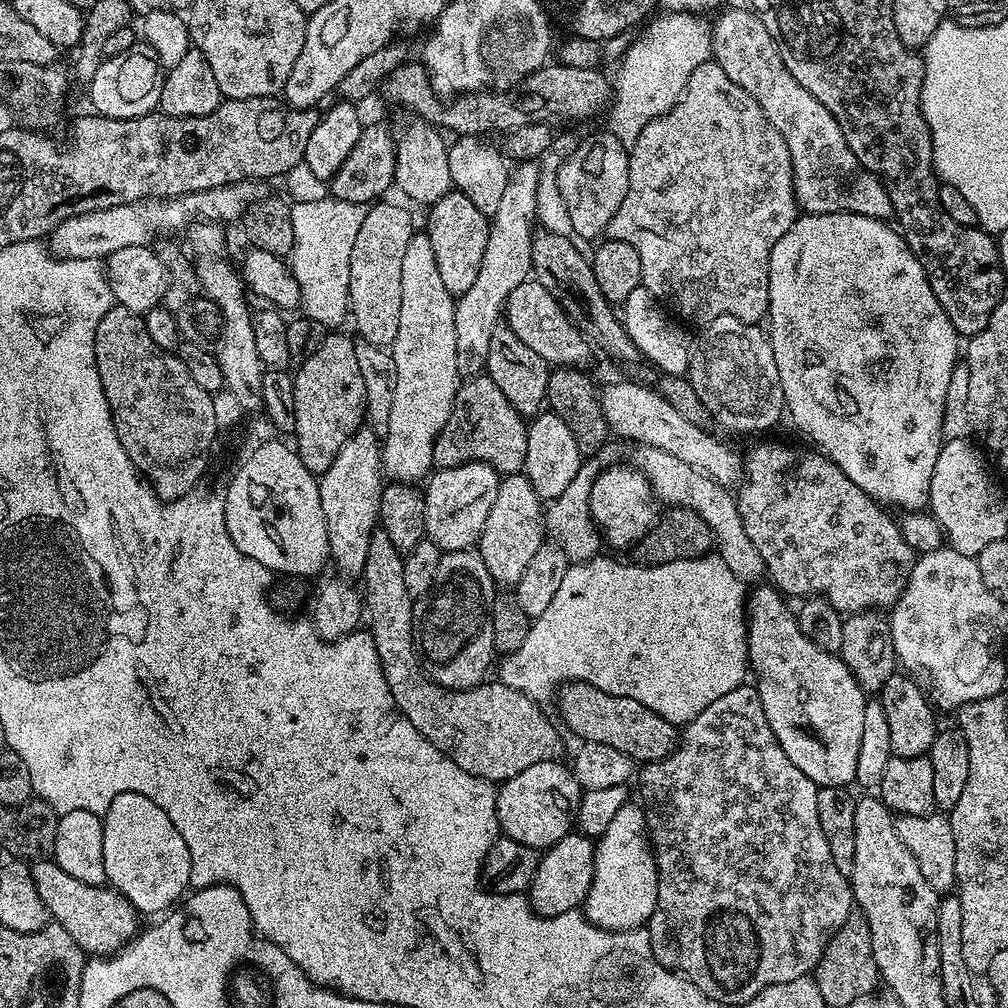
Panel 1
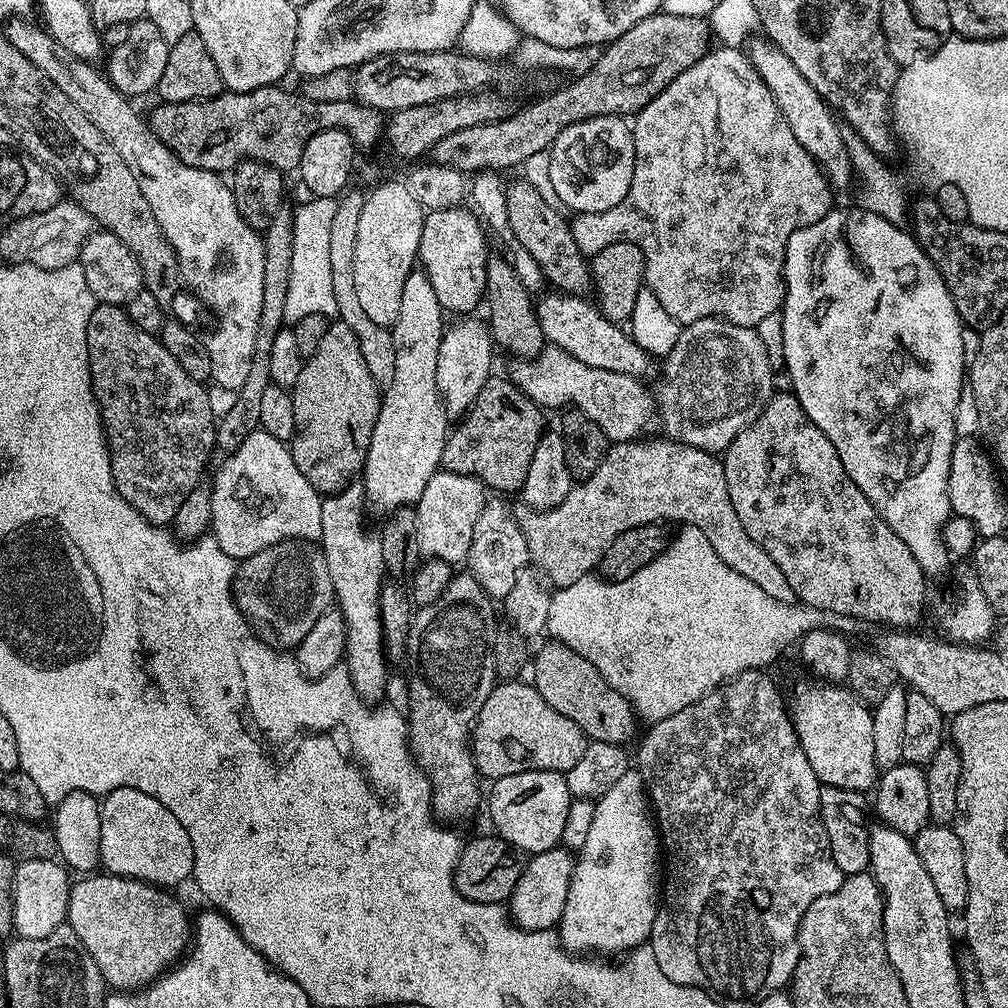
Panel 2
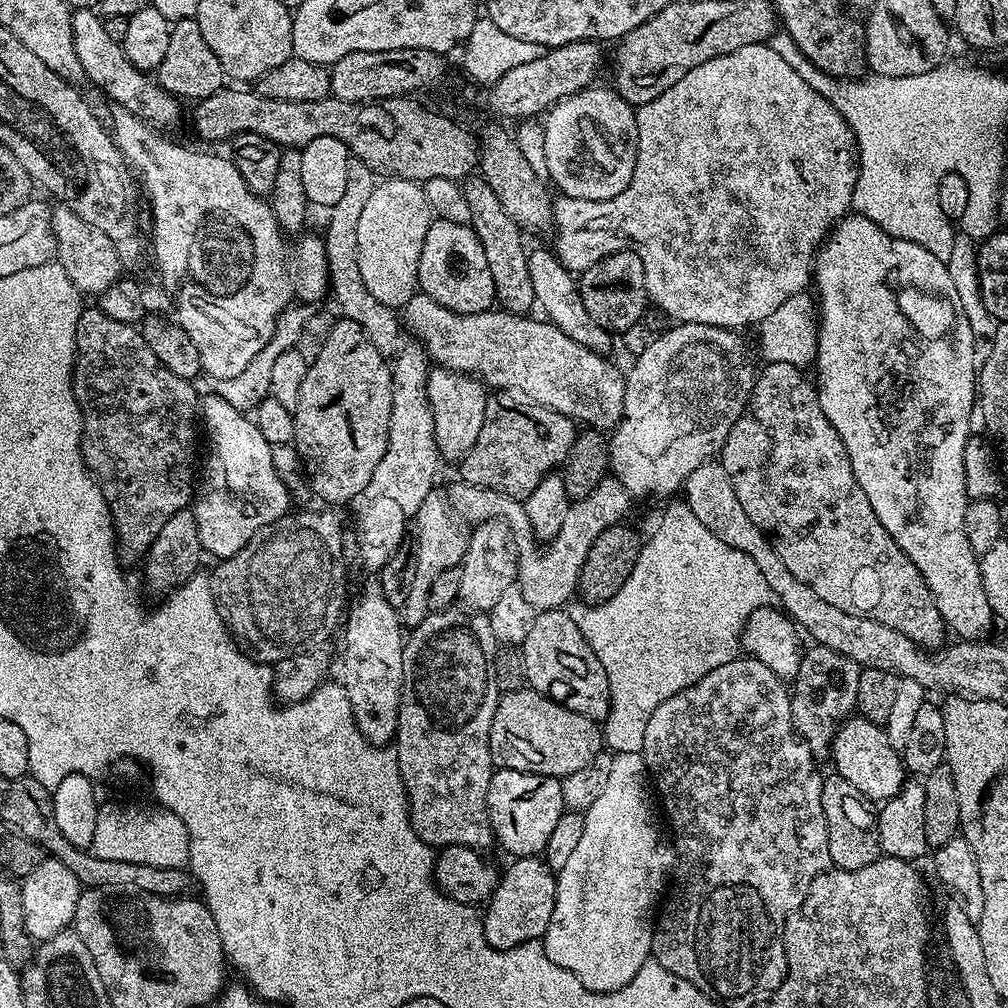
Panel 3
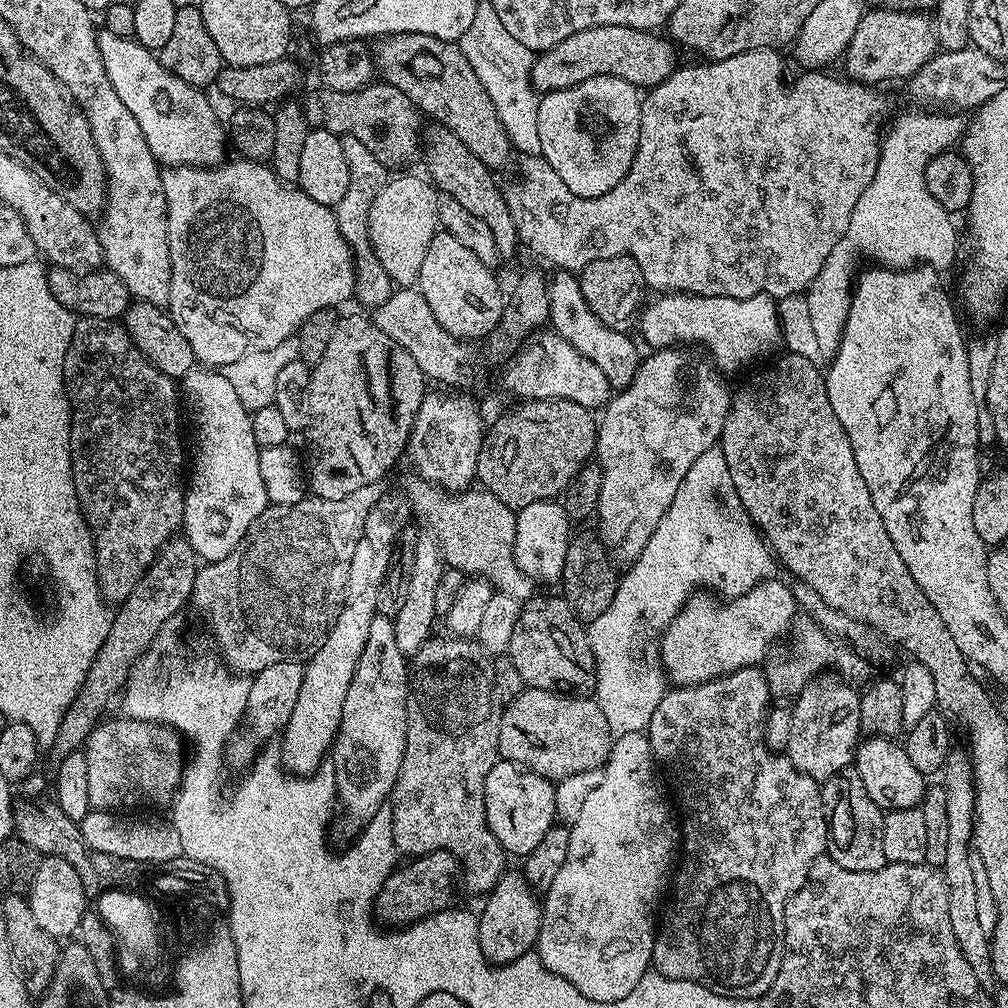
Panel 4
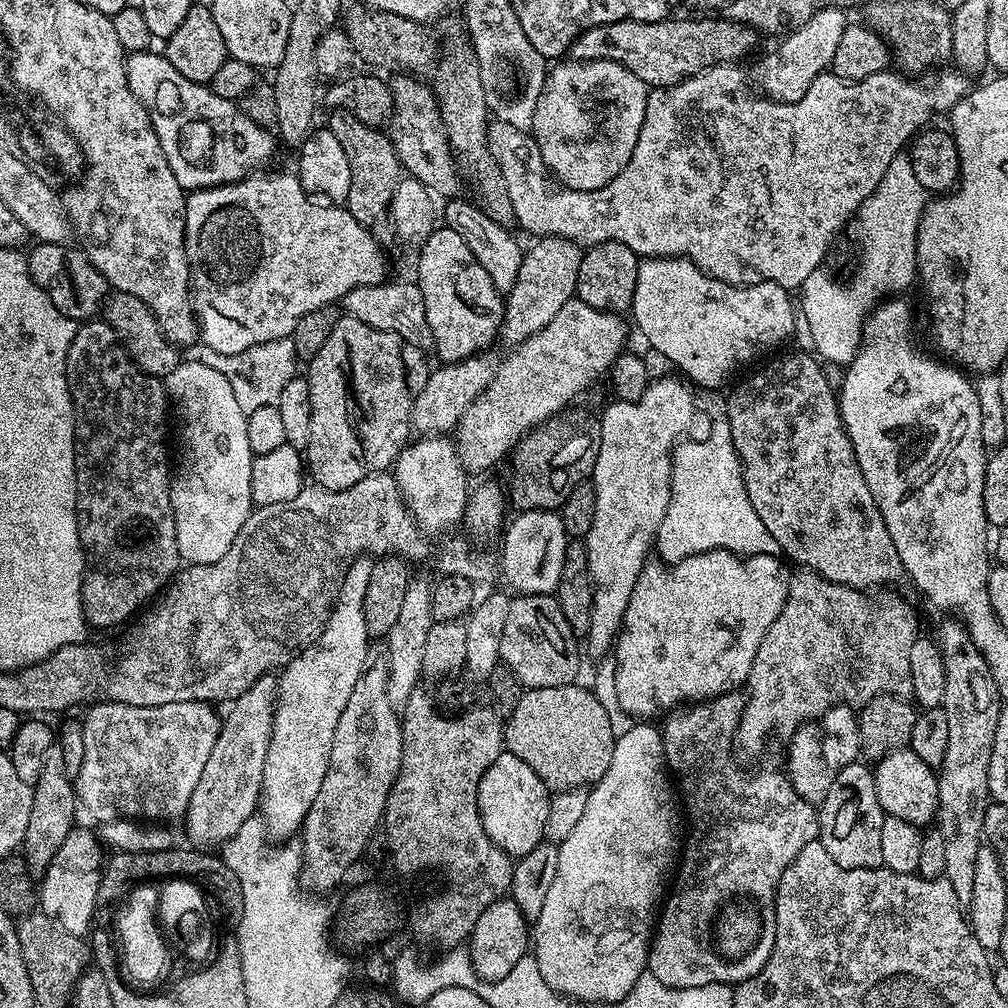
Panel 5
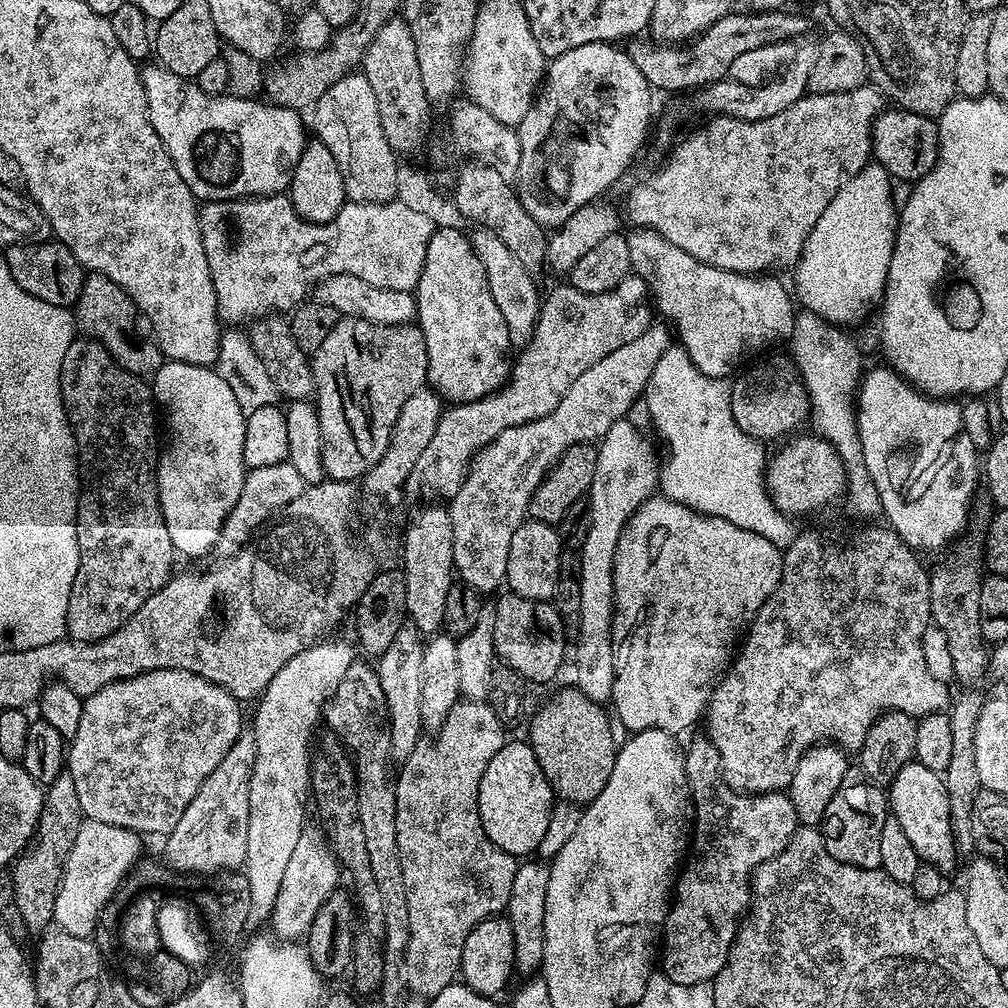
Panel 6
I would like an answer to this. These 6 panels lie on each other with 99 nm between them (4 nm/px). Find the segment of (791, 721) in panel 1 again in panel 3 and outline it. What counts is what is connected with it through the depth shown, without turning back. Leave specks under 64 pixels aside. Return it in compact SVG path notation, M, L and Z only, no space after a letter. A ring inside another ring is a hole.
M859 714L849 716L836 729L830 760L836 763L835 771L849 780L869 802L883 802L894 798L894 794L898 794L906 783L906 769L901 753L890 746L890 738L886 738L881 725L870 722Z

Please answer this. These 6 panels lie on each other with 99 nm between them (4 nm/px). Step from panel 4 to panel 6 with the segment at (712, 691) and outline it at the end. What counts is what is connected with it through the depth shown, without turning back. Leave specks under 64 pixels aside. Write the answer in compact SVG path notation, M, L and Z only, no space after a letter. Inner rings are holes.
M700 734L686 744L684 769L694 827L690 832L690 851L674 880L674 895L670 900L668 917L662 925L662 951L658 960L664 963L662 972L670 978L670 982L707 984L716 979L722 966L726 966L736 931L748 910L753 872L759 864L784 851L796 833L798 821L792 799L784 792L763 792L760 796L735 792L720 774L718 752L707 735Z

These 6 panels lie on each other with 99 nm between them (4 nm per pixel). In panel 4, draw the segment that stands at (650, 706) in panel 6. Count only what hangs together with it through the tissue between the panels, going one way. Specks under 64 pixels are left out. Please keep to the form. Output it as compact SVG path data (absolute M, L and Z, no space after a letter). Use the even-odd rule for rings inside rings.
M775 578L764 580L746 594L733 596L727 602L721 602L712 594L693 594L676 619L663 629L658 659L665 677L673 685L710 682L734 670L759 665L769 655L768 647L791 629L797 616L798 605L791 587Z

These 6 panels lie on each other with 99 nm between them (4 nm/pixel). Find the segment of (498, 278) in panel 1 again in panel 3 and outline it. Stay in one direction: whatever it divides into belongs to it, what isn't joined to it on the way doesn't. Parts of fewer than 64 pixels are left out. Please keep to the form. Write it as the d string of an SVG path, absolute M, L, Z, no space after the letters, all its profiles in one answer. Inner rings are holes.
M433 367L428 374L428 401L434 414L434 438L436 448L445 461L459 462L478 442L482 422L486 418L486 402L490 392L483 380L469 376L466 372L455 372L449 368Z

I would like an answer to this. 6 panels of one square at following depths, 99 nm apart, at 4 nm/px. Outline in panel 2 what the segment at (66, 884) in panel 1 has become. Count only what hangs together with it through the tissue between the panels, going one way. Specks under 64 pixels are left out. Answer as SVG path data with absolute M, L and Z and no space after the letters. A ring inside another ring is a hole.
M88 874L71 885L68 890L68 918L67 927L72 929L72 933L78 938L78 942L82 942L82 946L86 946L86 954L90 954L94 958L94 962L98 966L98 970L102 974L105 985L112 990L135 990L142 988L146 984L163 976L181 959L182 953L190 944L190 916L184 913L184 908L175 900L174 897L168 896L167 891L161 890L157 885L148 884L144 880L131 880L128 876L114 876L111 874Z

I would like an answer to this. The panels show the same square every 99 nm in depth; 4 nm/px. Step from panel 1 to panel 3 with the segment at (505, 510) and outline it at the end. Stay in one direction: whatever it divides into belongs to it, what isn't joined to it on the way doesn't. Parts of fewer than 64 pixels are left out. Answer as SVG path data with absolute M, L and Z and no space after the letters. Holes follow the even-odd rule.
M487 520L475 525L468 537L468 549L460 561L462 586L459 603L465 609L486 614L498 602L498 597L506 594L506 590L516 584L517 545L509 530L500 520Z

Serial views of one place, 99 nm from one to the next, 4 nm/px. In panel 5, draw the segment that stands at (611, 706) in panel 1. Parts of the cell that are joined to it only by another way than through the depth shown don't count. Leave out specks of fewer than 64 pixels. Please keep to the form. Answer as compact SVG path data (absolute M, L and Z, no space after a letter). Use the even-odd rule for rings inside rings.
M555 595L511 597L502 630L500 659L503 667L509 668L525 689L577 683L582 648L576 644L579 644L578 638L570 630L570 622L562 615L562 606L558 606Z

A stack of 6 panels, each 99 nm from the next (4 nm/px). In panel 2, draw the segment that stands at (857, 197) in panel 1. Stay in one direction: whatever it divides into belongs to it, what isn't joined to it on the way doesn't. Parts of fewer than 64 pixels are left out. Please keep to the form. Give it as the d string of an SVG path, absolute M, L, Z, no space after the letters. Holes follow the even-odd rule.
M767 38L755 40L751 41L752 45L747 45L746 55L752 61L754 70L762 78L762 82L766 82L774 102L778 102L778 110L794 130L794 138L798 138L798 142L802 142L804 149L813 156L833 189L840 190L851 180L853 183L854 169L848 153L848 142L845 133L840 133L841 125L833 109L824 103L823 98L814 90L814 86L810 86L810 82L806 82L802 74L798 74L798 66L794 66L794 62L790 62L790 58L786 58L786 54L782 54L782 50L771 40Z

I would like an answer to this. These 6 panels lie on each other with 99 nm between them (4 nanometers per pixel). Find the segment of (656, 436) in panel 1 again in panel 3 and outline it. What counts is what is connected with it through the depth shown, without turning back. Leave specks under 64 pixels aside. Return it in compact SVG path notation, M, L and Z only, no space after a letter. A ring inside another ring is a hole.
M423 294L410 298L410 302L406 305L407 312L407 331L409 328L416 335L413 337L424 345L428 359L433 365L449 368L455 372L466 372L469 376L483 380L489 389L499 390L504 394L525 392L528 395L525 397L531 403L558 410L570 417L573 422L579 422L584 426L591 426L597 430L611 430L619 424L624 413L626 398L625 373L619 372L608 361L610 359L607 355L600 355L594 350L587 349L586 346L579 345L548 320L544 318L528 320L532 318L503 310L489 310L463 316Z

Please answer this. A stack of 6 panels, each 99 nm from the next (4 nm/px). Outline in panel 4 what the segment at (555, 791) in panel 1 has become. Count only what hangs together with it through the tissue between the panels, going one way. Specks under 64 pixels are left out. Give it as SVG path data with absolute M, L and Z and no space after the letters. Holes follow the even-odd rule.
M501 759L486 774L486 822L504 847L505 853L512 852L517 858L523 858L542 842L546 830L557 823L554 810L554 784L537 772L529 772L527 768L512 764L509 760Z

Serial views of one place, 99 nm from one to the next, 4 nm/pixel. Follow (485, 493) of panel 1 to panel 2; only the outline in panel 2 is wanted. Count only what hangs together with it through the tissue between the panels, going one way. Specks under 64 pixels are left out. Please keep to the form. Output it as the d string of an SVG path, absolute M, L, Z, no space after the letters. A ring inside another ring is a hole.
M443 470L435 472L430 482L426 482L422 498L418 498L414 505L418 518L418 546L421 557L445 560L453 566L463 565L470 554L474 522L478 522L478 514L482 514L485 503L486 489L478 478Z

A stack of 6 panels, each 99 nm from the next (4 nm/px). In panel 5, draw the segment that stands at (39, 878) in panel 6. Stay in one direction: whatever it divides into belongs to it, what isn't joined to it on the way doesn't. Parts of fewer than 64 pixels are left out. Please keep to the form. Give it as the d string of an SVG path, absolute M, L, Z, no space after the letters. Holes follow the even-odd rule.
M54 742L50 750L46 750L46 758L42 758L42 770L38 774L38 782L31 785L31 789L30 826L26 826L22 855L29 873L40 874L54 858L58 846L62 846L62 842L66 842L66 838L72 833L74 827L72 815L78 812L76 789L73 779L65 772L59 743Z

